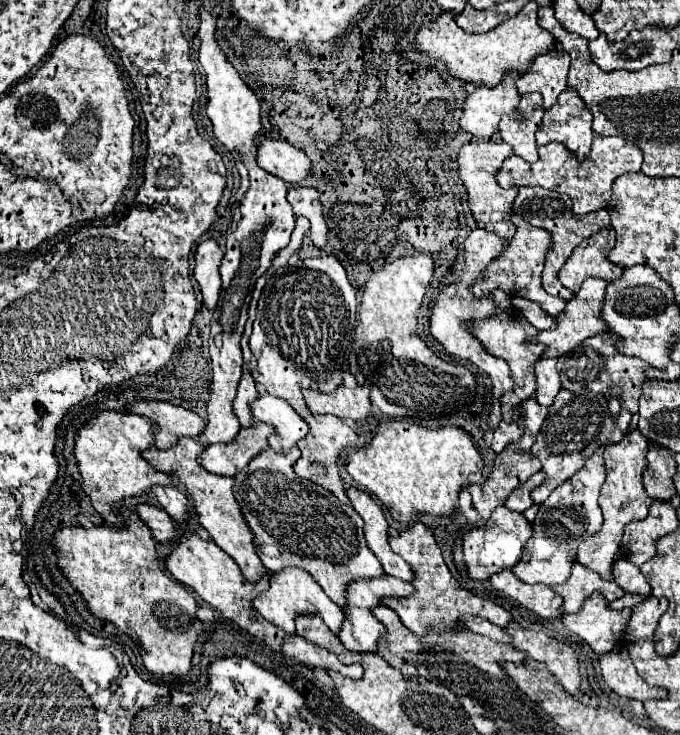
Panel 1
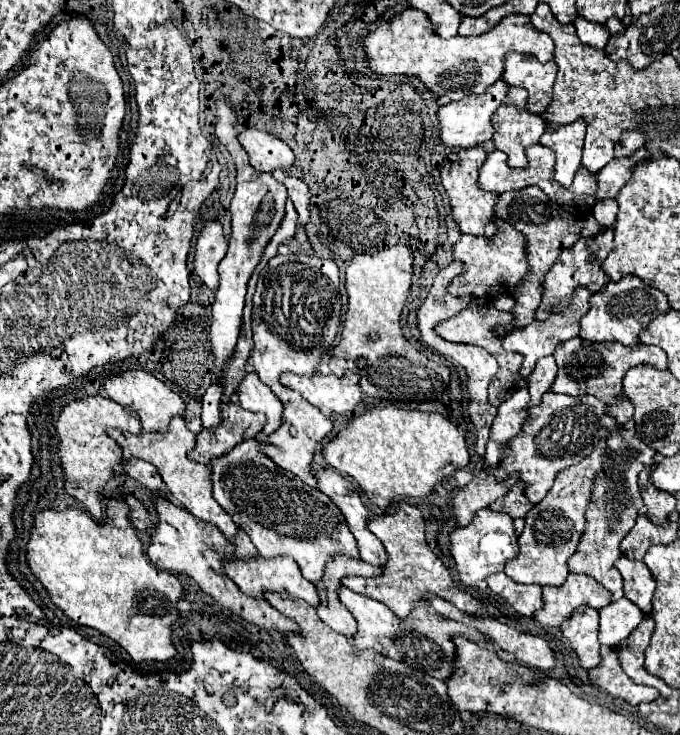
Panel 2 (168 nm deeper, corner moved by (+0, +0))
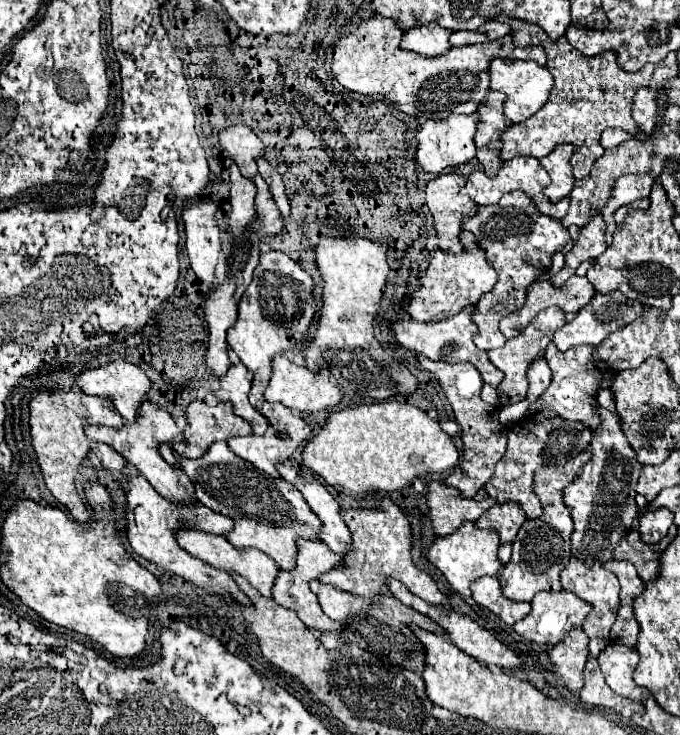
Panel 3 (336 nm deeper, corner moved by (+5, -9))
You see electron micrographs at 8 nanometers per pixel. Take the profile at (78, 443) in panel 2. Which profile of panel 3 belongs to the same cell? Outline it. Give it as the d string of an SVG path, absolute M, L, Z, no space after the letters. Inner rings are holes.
M41 391L31 399L29 409L31 409L29 425L33 435L33 449L37 453L47 489L53 493L53 497L59 503L63 503L69 509L69 513L79 523L87 523L91 519L89 507L77 497L77 487L75 487L75 477L83 467L85 459L89 459L89 463L93 463L97 469L109 469L119 473L127 471L127 461L121 455L117 455L109 445L93 443L93 449L91 449L91 441L85 435L85 427L105 425L105 427L121 429L125 427L125 419L117 413L117 409L113 409L113 403L109 399L91 397L85 393L73 393L73 391Z

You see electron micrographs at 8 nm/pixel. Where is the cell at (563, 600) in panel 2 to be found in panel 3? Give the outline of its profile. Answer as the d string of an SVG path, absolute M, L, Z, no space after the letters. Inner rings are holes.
M559 591L559 593L537 593L537 597L533 597L531 601L531 613L517 621L513 625L513 629L523 635L527 641L539 643L539 645L553 645L559 643L565 633L573 627L579 627L583 623L583 619L593 611L593 607L587 601L581 601L577 595L569 593L569 591Z

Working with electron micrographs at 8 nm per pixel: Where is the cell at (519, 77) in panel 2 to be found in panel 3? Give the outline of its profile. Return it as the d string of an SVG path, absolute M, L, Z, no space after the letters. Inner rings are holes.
M493 59L489 65L491 75L491 89L501 91L507 95L505 101L505 115L511 123L527 121L533 113L537 113L549 97L549 91L553 87L553 75L547 67L537 65L535 61L513 61L513 59Z

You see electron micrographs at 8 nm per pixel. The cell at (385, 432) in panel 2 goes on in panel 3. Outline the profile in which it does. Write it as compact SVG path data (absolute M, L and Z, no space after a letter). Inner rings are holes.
M377 403L329 415L323 429L303 449L303 463L335 491L365 499L377 491L403 491L415 477L455 469L459 451L453 439L425 411L405 403Z

